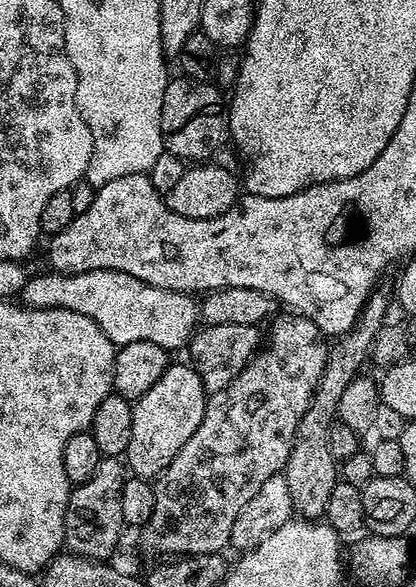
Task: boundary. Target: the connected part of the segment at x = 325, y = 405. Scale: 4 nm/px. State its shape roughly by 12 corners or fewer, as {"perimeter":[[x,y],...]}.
{"perimeter":[[378,287],[359,319],[329,345],[299,419],[283,476],[294,510],[325,516],[339,462],[327,443],[347,383],[362,372],[386,324]]}

